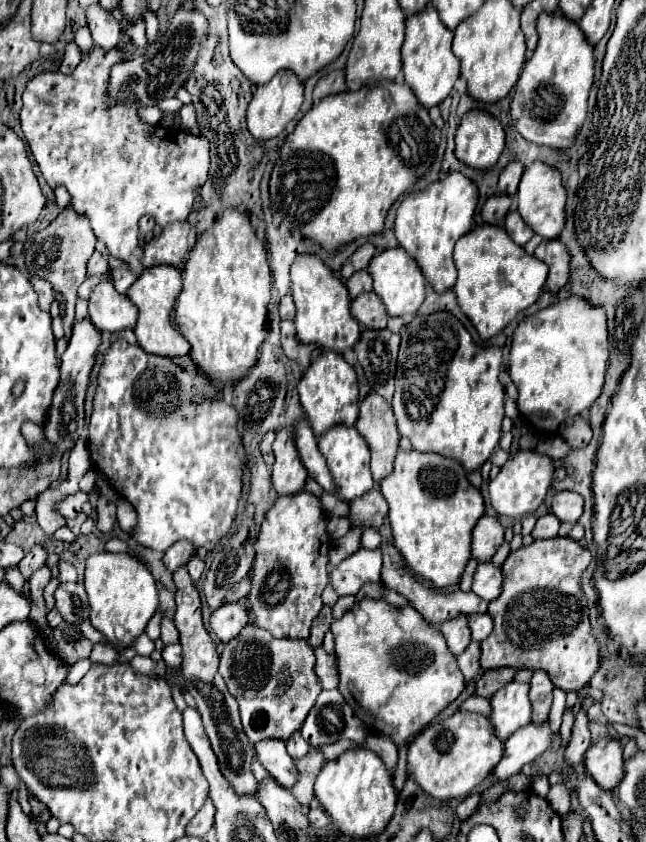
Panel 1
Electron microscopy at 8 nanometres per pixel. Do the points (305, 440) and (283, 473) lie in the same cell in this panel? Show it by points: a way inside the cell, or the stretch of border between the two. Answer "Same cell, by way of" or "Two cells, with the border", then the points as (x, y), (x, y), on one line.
Two cells, with the border (294, 429), (295, 445), (297, 446), (299, 457), (302, 459), (303, 465), (306, 467), (306, 470), (308, 471), (309, 477)

